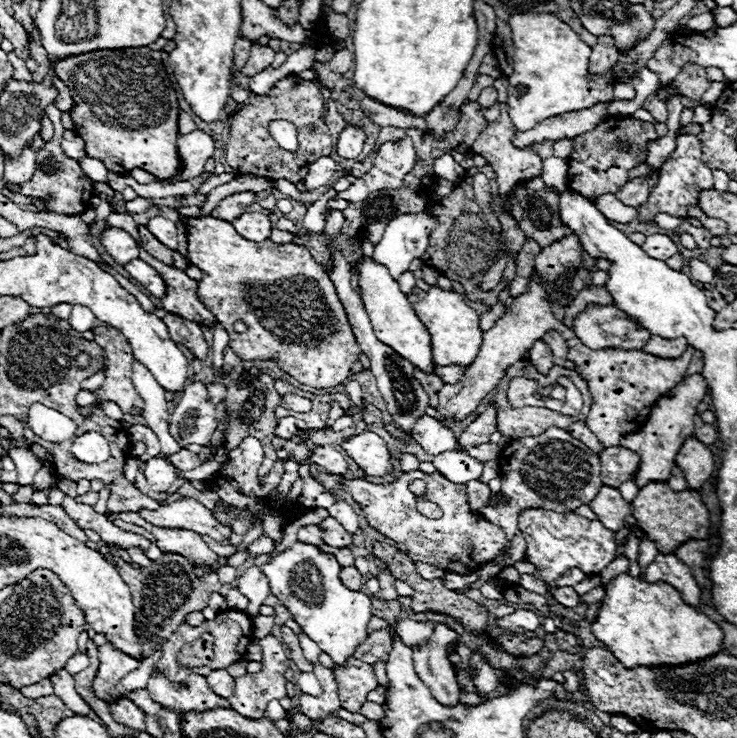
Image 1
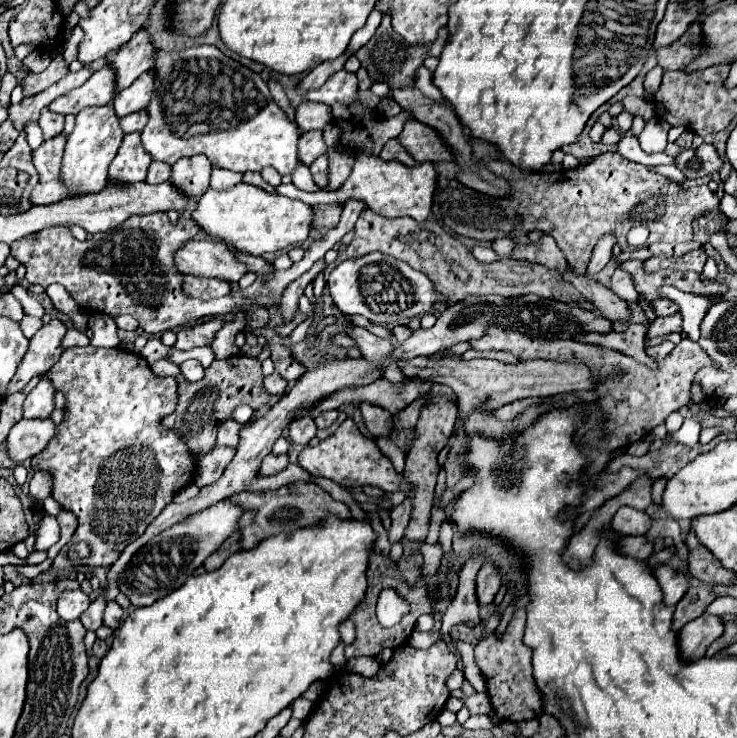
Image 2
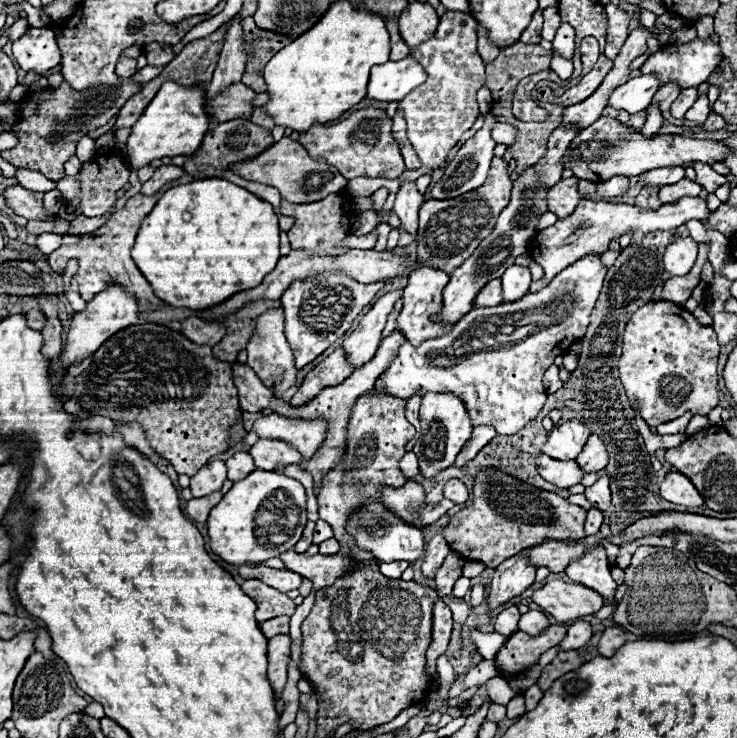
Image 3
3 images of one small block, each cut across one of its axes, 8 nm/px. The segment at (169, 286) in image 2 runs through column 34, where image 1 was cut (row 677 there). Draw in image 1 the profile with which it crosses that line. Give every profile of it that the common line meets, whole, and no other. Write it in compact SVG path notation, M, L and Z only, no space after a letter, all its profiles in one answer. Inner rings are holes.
M266 636L262 640L258 640L258 644L262 646L262 652L264 652L264 658L262 658L262 670L254 674L246 673L240 678L234 678L234 694L230 698L226 698L230 702L230 706L246 716L246 718L262 718L264 712L266 712L266 706L270 700L280 700L280 698L286 698L286 680L284 680L284 672L288 670L286 662L288 656L282 648L282 644L278 642L276 636Z

